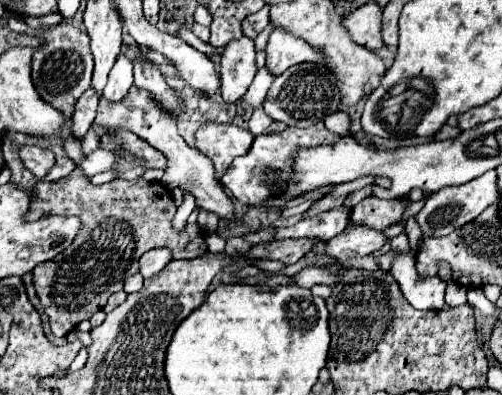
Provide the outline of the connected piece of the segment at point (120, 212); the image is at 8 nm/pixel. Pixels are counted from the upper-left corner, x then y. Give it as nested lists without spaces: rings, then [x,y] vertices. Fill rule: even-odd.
[[[25,145],[19,149],[19,157],[38,178],[32,188],[36,202],[27,211],[24,221],[33,222],[48,215],[68,215],[79,217],[83,223],[67,251],[33,269],[33,285],[41,307],[49,315],[55,337],[65,337],[81,321],[103,309],[109,295],[123,289],[123,281],[139,271],[139,259],[145,251],[169,247],[175,259],[193,259],[207,253],[203,229],[199,225],[187,225],[183,233],[177,233],[171,227],[175,205],[171,193],[161,183],[145,183],[139,177],[133,181],[115,179],[111,183],[91,185],[89,177],[77,168],[64,179],[48,183],[41,178],[55,163],[53,152],[37,145]]]

